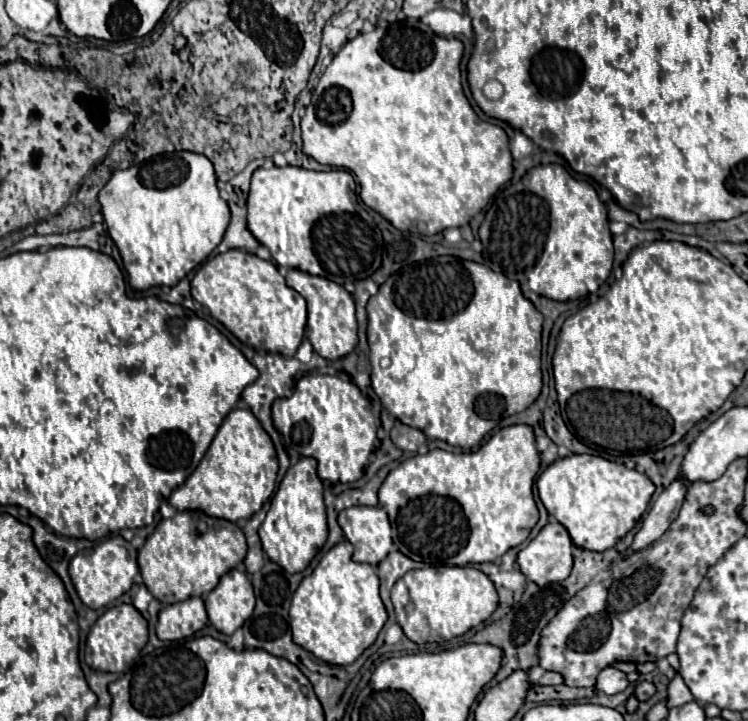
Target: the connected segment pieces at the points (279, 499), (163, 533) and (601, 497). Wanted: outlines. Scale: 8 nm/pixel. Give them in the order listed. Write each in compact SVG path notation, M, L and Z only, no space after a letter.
M300 458L294 466L288 468L274 498L271 498L270 509L260 526L260 540L270 560L274 560L286 572L294 574L302 572L310 564L310 560L324 546L326 538L326 508L322 498L322 480L316 474L316 460Z
M186 510L156 526L138 552L138 566L150 594L162 604L176 604L190 596L208 594L226 572L244 560L246 550L246 538L234 522Z
M574 454L552 462L538 476L536 488L548 514L566 526L574 544L594 552L612 548L626 532L630 532L646 512L656 490L646 474L592 454Z

